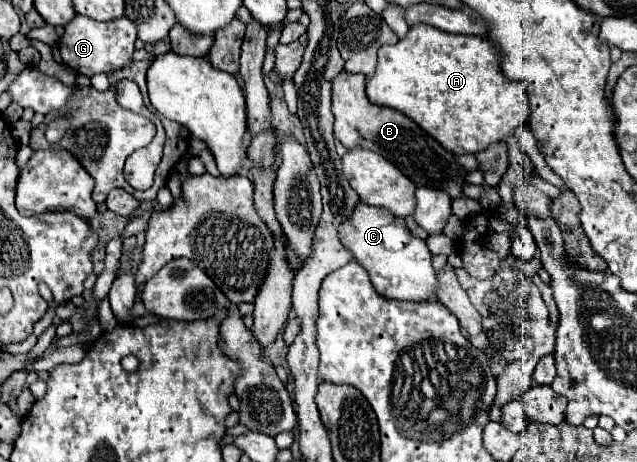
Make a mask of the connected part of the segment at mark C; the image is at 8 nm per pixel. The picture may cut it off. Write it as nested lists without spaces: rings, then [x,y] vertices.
[[[357,203],[355,213],[339,225],[341,243],[353,253],[353,257],[367,269],[379,295],[389,299],[437,299],[437,273],[431,267],[431,253],[423,239],[411,235],[405,221],[393,217],[387,209]]]

